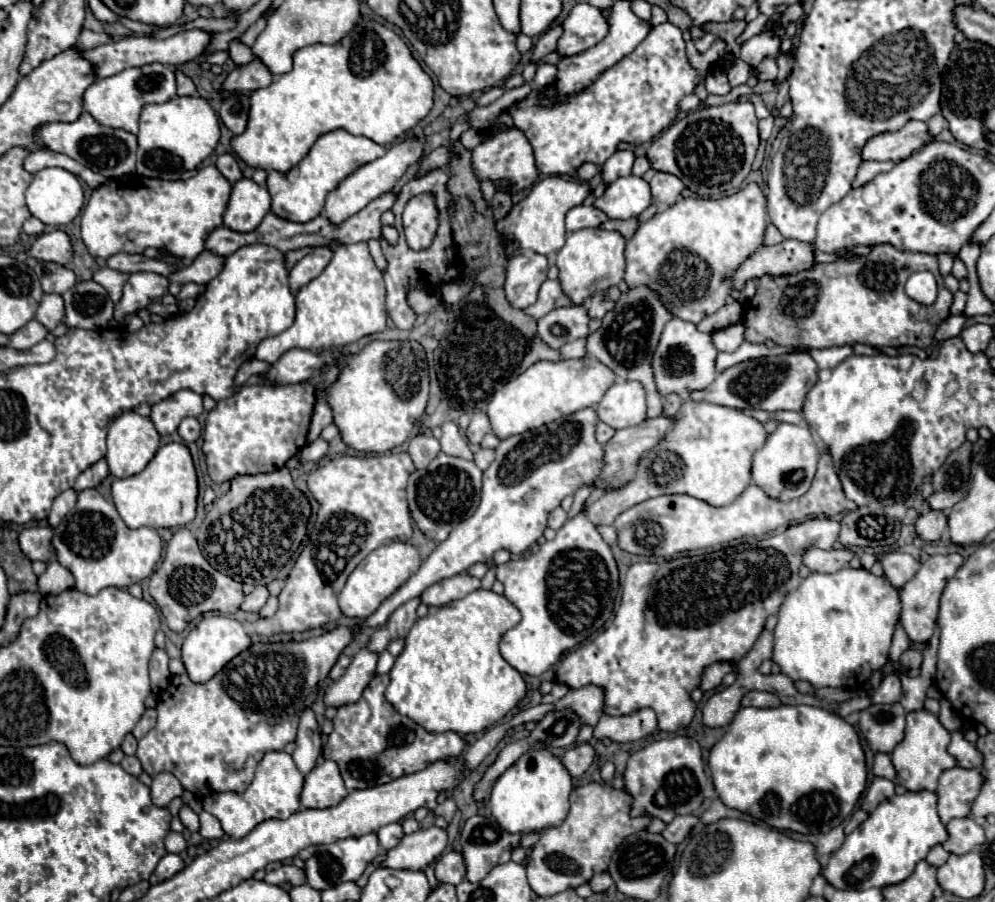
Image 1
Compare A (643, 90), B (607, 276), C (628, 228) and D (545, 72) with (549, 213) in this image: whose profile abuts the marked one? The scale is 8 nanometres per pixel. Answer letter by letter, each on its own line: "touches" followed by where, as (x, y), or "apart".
A: touches (561, 175)
B: touches (564, 243)
C: apart
D: apart

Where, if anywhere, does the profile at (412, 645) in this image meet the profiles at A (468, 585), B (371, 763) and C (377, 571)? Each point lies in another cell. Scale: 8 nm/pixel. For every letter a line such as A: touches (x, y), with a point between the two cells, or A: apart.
A: touches (454, 600)
B: touches (412, 719)
C: apart

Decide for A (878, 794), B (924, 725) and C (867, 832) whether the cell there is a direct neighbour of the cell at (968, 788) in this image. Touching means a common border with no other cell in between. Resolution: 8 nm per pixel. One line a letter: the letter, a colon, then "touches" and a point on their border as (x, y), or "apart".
A: apart
B: touches (941, 773)
C: touches (937, 809)

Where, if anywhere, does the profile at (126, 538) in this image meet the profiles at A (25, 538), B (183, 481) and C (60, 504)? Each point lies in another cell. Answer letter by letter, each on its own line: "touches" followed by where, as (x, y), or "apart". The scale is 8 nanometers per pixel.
A: touches (52, 544)
B: touches (126, 524)
C: touches (69, 511)

